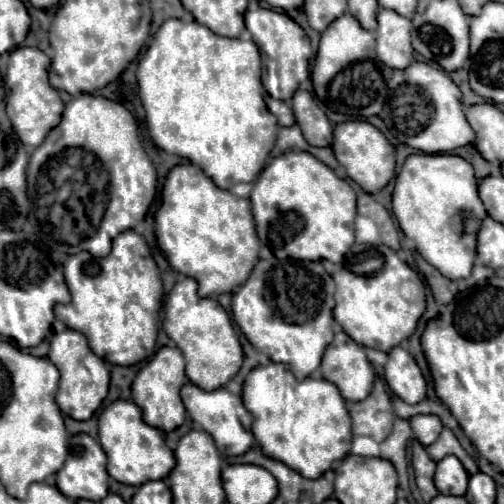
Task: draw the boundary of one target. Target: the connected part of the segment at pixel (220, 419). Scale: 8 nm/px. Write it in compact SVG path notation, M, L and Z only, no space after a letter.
M184 384L180 390L182 402L190 414L190 418L200 424L208 434L212 434L216 448L224 454L224 456L240 456L244 454L248 448L252 448L254 444L254 436L252 436L252 414L244 408L242 398L236 394L230 394L226 388L218 388L214 392L204 392L194 384Z

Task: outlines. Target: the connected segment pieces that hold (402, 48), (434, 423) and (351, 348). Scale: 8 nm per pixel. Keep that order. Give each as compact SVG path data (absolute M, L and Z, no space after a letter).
M392 10L378 12L378 28L376 28L376 54L378 60L388 68L404 70L412 62L412 44L410 44L412 24L408 18L398 16Z
M434 414L414 416L414 418L410 418L410 426L414 430L414 436L422 442L422 446L432 444L438 438L438 434L442 432L442 422Z
M338 332L334 336L334 340L330 342L330 346L326 348L324 356L322 356L322 376L336 384L336 388L340 390L342 398L344 400L352 400L352 402L358 402L358 400L364 400L370 390L372 390L372 382L374 382L374 370L370 366L370 362L366 360L366 352L360 344L356 344L354 340L350 340L350 336L346 336L344 332Z

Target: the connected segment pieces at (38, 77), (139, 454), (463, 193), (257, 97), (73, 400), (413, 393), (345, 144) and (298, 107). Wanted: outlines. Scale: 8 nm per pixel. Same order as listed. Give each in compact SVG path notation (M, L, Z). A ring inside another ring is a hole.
M16 48L10 54L8 74L4 78L6 112L12 120L14 132L26 146L40 146L46 134L58 124L64 110L64 102L60 100L58 92L48 84L48 68L50 58L38 48Z
M116 400L102 410L98 440L108 456L108 474L122 484L140 486L148 480L162 480L174 468L174 454L166 446L163 433L142 420L142 412L132 400Z
M452 154L408 156L396 176L392 206L402 232L414 240L426 262L450 280L470 276L476 258L476 234L486 210L478 198L474 168L464 158Z
M172 18L160 26L137 64L138 94L142 98L144 90L142 104L154 144L168 154L188 158L200 166L214 184L226 190L238 182L254 182L276 142L278 122L262 98L260 74L264 74L264 64L260 62L260 55L262 57L250 40L222 38L198 22Z
M64 330L60 334L54 334L50 338L50 352L48 360L60 370L60 388L56 394L56 404L66 416L72 416L74 420L88 420L102 404L102 400L108 394L108 384L110 384L110 370L106 362L98 356L88 346L86 336L74 330Z
M402 346L388 352L386 382L390 390L408 404L418 404L426 398L426 380L412 354Z
M342 122L334 128L334 144L332 144L336 160L346 168L346 174L362 186L364 192L374 194L380 192L392 178L396 168L394 146L386 140L386 136L368 122Z
M298 90L292 98L292 110L296 124L300 126L306 142L310 146L330 146L332 144L332 124L326 114L318 108L312 94L306 90Z

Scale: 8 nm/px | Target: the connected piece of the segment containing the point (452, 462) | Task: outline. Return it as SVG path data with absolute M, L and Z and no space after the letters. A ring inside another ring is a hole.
M446 456L436 466L434 484L440 494L464 496L468 488L468 472L462 468L456 456Z

